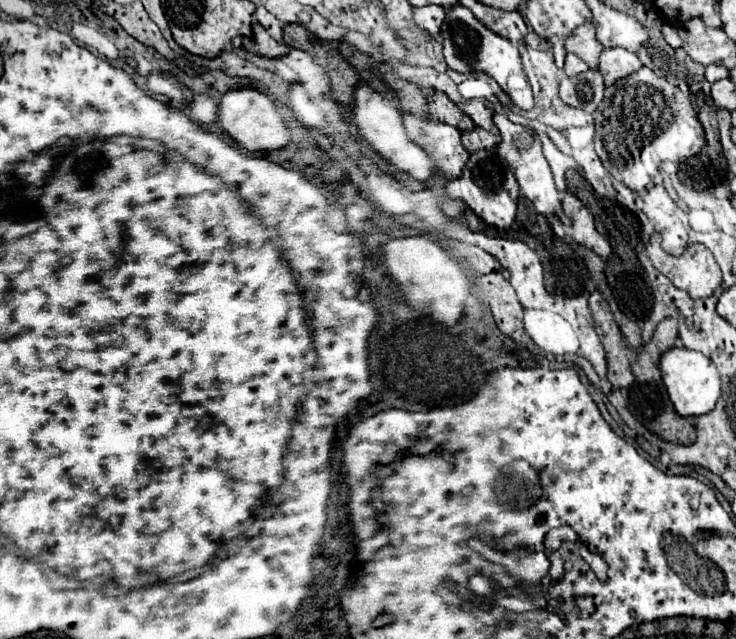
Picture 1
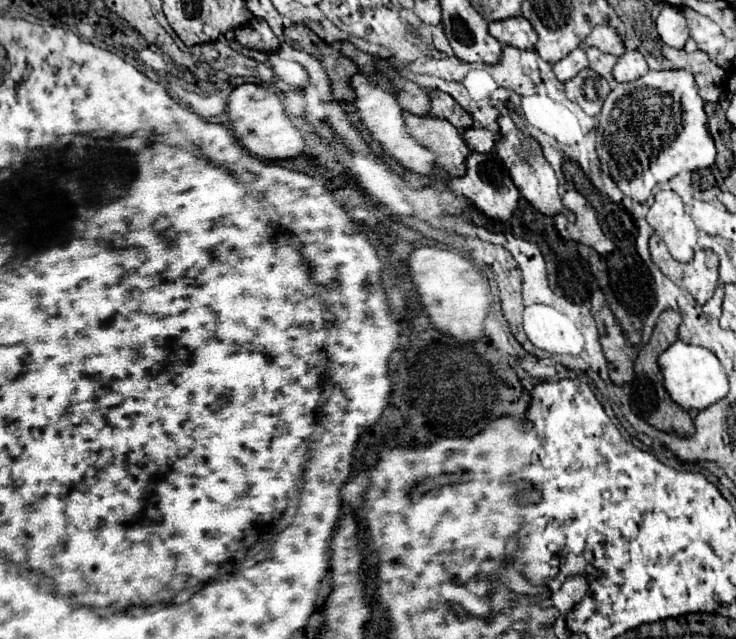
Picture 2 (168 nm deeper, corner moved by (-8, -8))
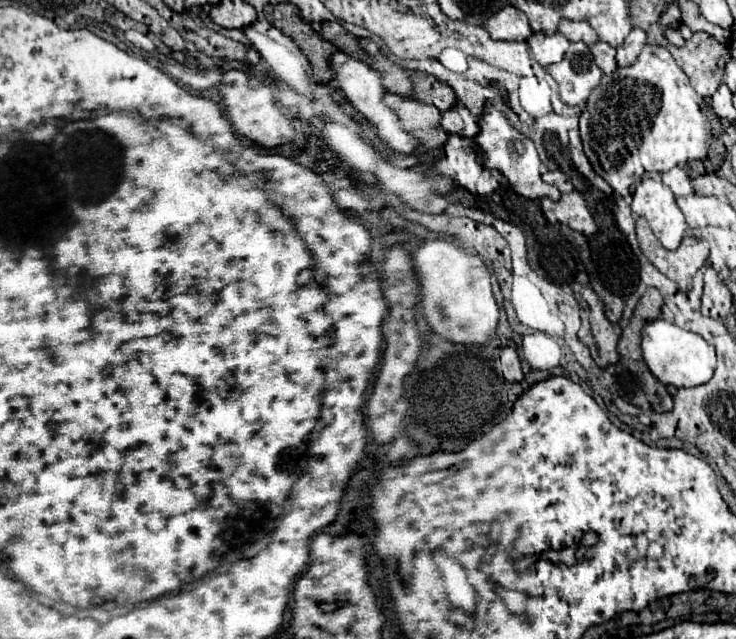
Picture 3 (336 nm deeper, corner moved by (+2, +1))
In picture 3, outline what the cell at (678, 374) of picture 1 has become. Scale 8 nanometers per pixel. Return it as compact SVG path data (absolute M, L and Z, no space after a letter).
M654 319L648 325L642 327L642 351L644 351L644 361L652 375L672 387L696 387L714 375L716 369L716 353L714 347L706 343L706 339L698 333L684 331L678 325L666 321L666 319Z

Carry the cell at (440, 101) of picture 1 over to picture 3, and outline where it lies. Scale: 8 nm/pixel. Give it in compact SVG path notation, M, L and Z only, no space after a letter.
M414 71L412 83L414 83L414 87L412 87L414 99L418 99L422 103L432 103L440 111L448 111L450 107L454 107L454 103L456 103L454 91L446 83L438 81L436 77L422 73L422 71Z

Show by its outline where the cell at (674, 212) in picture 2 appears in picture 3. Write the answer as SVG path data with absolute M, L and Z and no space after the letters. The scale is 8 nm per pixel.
M642 179L632 195L632 211L648 221L666 249L676 249L686 235L686 221L674 201L674 193L660 179Z

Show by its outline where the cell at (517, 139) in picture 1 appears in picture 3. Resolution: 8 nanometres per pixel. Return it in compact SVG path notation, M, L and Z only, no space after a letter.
M490 101L484 105L484 113L478 119L478 127L480 127L480 131L474 137L474 141L484 151L486 167L498 169L515 193L528 197L528 199L540 199L540 197L558 199L560 197L560 191L554 185L546 185L540 177L540 159L538 159L534 143L526 135L518 133L508 123L508 119L490 105Z

